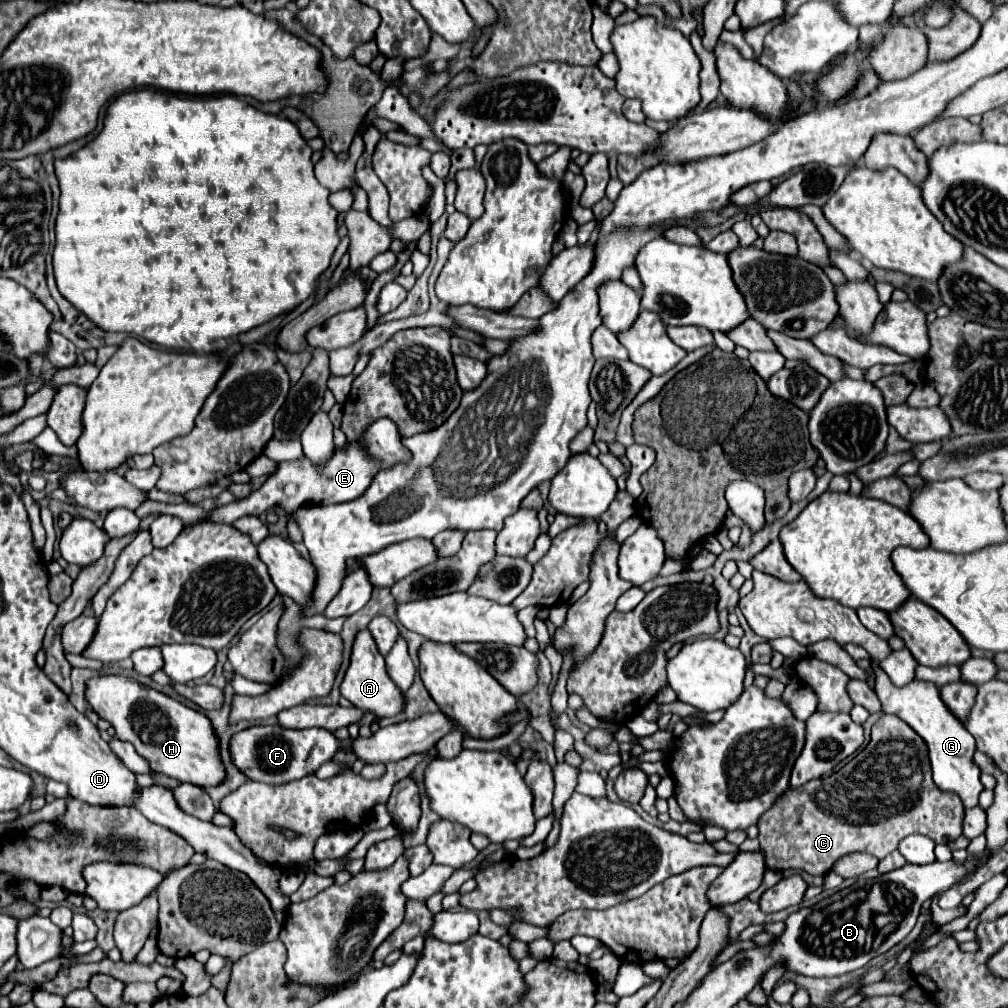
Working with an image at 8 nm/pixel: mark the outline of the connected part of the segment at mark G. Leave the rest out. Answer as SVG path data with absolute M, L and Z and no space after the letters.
M873 662L877 668L875 674L875 694L879 696L885 714L897 714L901 720L905 720L927 744L929 748L929 760L933 766L933 782L941 792L951 792L961 798L961 804L965 810L971 810L977 806L977 798L983 790L981 784L981 770L975 764L975 738L967 732L961 722L947 710L947 706L939 698L939 690L935 684L927 684L923 680L913 680L905 686L895 686L889 676Z

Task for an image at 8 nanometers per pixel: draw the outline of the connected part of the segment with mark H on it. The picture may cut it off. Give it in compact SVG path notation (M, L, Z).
M101 676L87 682L87 702L99 718L107 720L115 728L117 738L135 746L137 754L143 756L157 774L195 784L199 788L221 786L225 782L227 774L221 762L219 736L203 712L123 676Z

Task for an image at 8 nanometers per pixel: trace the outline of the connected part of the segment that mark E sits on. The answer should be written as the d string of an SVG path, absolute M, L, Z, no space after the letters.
M379 418L373 424L369 424L361 440L347 442L345 448L335 448L333 456L323 462L315 464L307 456L279 462L277 470L261 484L261 488L253 490L247 498L233 500L229 504L219 504L213 510L209 510L207 520L209 524L233 524L235 520L243 516L259 516L275 506L281 506L285 512L293 512L301 508L303 504L343 504L351 502L371 486L373 478L397 464L407 464L411 460L411 452L401 444L399 428L389 418Z

